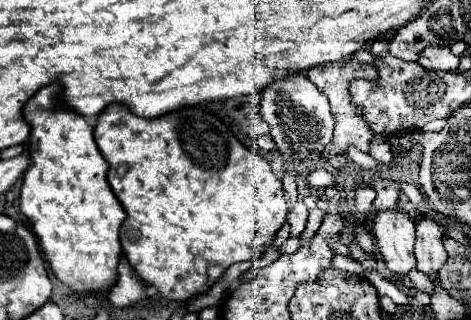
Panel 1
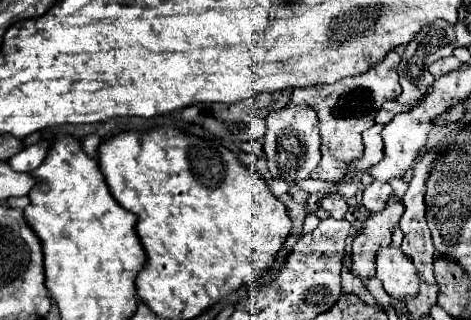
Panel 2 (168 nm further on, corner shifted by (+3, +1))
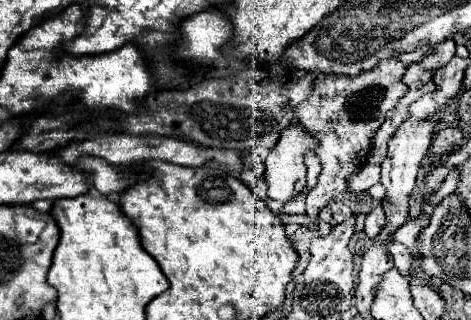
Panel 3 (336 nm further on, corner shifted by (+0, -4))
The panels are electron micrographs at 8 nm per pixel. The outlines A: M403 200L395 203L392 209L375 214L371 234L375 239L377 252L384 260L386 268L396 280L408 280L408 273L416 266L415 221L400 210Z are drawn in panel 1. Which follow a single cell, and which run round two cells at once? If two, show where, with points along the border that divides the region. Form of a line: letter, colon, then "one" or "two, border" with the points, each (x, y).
A: one

